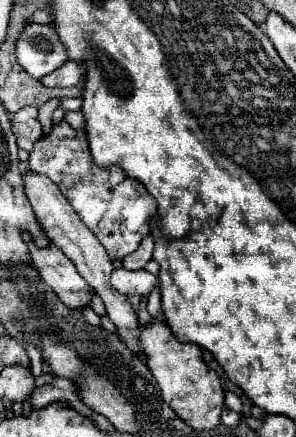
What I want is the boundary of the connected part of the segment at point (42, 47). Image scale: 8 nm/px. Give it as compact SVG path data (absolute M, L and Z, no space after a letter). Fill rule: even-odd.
M28 24L16 44L16 56L28 74L36 80L68 62L68 52L52 26Z

